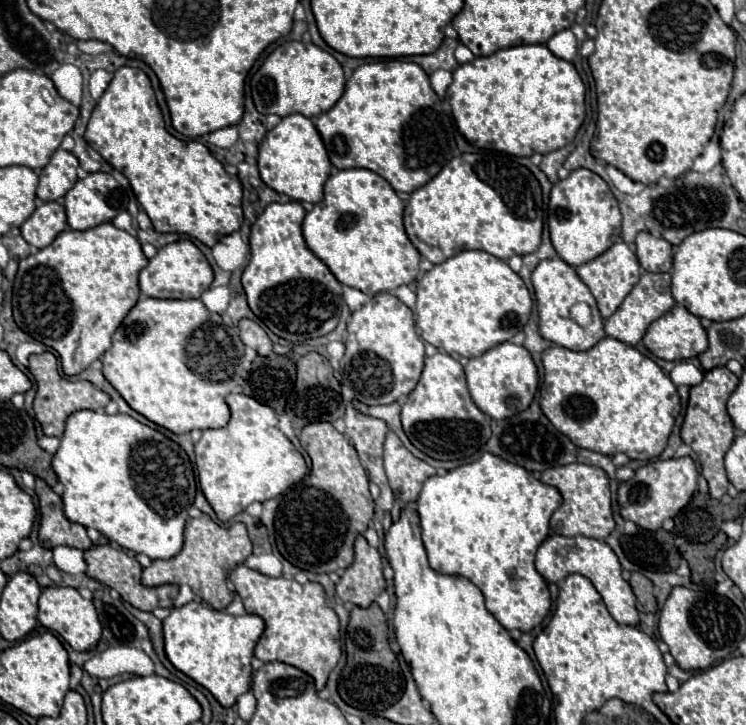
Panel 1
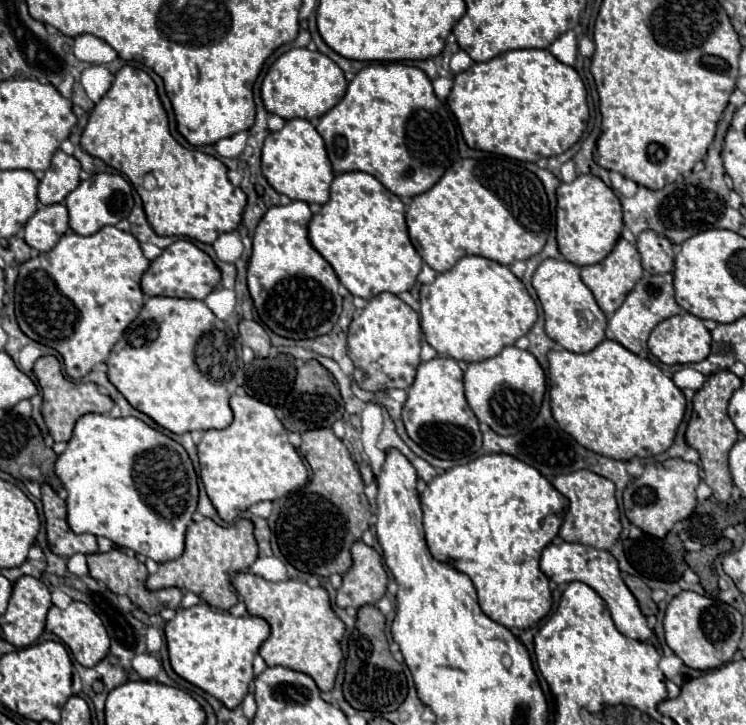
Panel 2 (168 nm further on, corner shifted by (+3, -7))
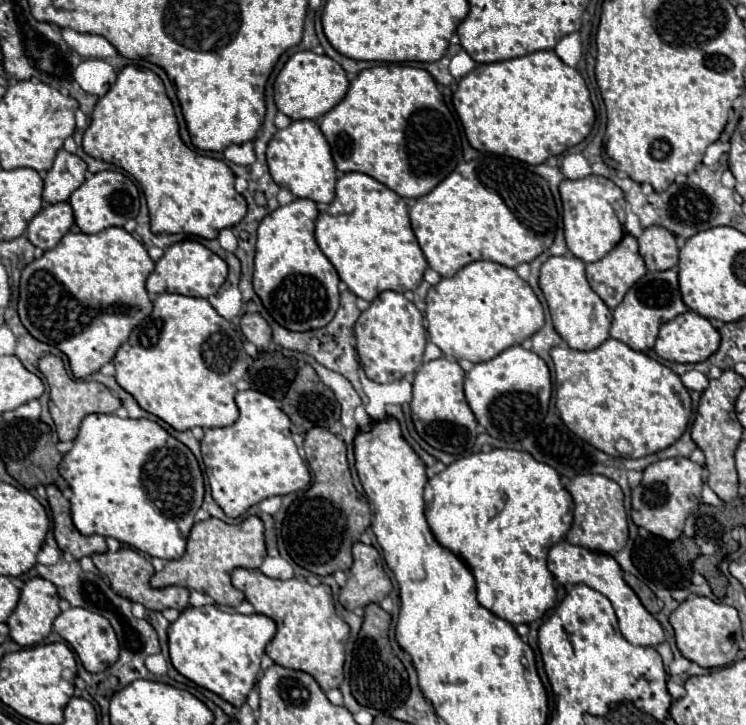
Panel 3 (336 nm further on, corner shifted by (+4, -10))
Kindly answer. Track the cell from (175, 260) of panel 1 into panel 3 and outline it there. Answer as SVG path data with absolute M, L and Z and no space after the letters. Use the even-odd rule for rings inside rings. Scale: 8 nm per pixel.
M186 239L166 249L162 259L156 263L154 271L150 273L146 281L146 289L150 295L180 293L190 297L210 297L222 287L222 283L226 281L226 275L228 275L228 265L222 257L218 257L214 251L210 251L198 241Z

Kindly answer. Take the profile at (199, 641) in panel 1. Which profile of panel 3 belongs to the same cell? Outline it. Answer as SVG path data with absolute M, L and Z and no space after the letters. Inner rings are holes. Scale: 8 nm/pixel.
M216 605L186 607L168 629L170 659L178 673L196 685L224 697L234 707L240 707L256 683L260 673L260 659L274 633L274 619L260 613L230 613Z

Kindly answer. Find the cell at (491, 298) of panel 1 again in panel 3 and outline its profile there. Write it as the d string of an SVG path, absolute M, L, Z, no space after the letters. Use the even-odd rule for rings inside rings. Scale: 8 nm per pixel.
M474 261L460 269L454 277L442 279L438 285L430 287L426 295L426 323L428 335L434 345L438 345L448 359L468 359L472 363L490 361L504 349L512 345L520 345L524 339L532 337L536 331L544 327L544 309L538 301L532 287L518 277L518 273L510 267L504 267L494 261Z

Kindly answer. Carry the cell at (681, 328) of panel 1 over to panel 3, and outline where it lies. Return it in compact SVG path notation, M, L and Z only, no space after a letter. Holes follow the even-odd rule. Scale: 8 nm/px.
M686 311L660 327L654 351L668 361L700 363L718 351L718 347L718 329L706 317Z

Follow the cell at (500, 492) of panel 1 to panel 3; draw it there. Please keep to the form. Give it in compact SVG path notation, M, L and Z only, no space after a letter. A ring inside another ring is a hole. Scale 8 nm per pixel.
M492 449L488 453L472 453L434 475L424 489L424 501L426 519L438 543L460 555L472 569L478 585L478 603L482 607L512 625L538 621L554 607L556 589L546 559L550 547L568 533L572 525L570 511L574 509L574 501L554 467L538 463L532 455L526 455L526 451Z

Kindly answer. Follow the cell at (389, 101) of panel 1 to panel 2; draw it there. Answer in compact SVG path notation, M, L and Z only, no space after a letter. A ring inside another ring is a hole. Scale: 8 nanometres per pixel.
M389 62L387 66L371 64L359 70L349 82L343 100L319 118L317 132L325 140L325 148L335 172L367 172L399 198L417 196L429 190L445 174L445 170L459 160L457 124L453 114L449 118L449 108L437 100L431 80L423 70L397 62Z

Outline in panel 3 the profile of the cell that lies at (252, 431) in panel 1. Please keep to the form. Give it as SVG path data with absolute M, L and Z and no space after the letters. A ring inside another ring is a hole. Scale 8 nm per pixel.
M248 389L236 393L240 417L236 423L206 429L202 457L214 501L228 517L240 517L248 507L272 495L288 495L310 485L308 465L302 461L290 433L288 415L266 393Z

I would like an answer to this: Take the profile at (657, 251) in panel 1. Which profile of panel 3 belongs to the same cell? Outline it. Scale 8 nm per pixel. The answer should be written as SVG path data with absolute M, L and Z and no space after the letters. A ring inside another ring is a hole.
M646 227L638 237L638 245L648 271L666 271L678 265L676 235L664 227Z

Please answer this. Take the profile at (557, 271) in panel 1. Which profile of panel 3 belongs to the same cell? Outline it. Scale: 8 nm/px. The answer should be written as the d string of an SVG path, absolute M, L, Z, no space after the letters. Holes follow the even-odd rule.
M562 255L562 257L550 257L540 267L540 287L544 291L546 303L550 307L552 323L560 337L578 351L590 351L596 349L600 343L604 343L610 337L610 323L612 323L612 311L606 307L606 303L592 291L584 261L580 261L574 255Z

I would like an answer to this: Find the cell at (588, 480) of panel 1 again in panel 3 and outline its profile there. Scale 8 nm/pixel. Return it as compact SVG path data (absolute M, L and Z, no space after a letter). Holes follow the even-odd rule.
M584 473L568 481L566 489L574 499L574 523L566 535L566 541L600 553L616 553L628 541L628 519L624 511L624 493L620 485L604 475Z

